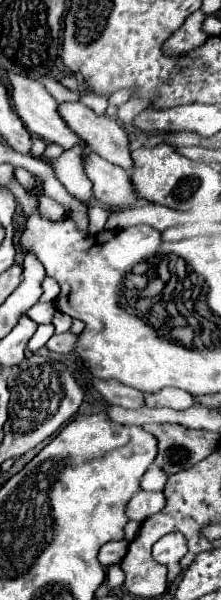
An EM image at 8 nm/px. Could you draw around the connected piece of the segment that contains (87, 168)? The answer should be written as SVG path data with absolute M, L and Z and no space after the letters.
M94 151L84 157L84 173L92 181L92 193L98 201L110 207L124 207L136 201L130 177L122 167L108 163Z

